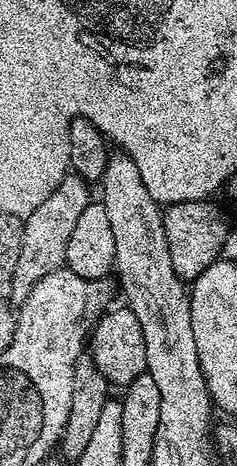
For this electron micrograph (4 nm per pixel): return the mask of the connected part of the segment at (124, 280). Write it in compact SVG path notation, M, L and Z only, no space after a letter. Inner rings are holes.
M125 154L117 155L109 157L104 168L100 181L100 186L103 187L100 200L104 203L110 228L113 229L116 282L119 289L120 286L122 288L127 309L134 312L138 324L141 325L142 338L146 345L145 373L154 379L160 393L160 411L154 439L157 442L164 442L164 450L214 450L212 421L210 422L214 408L204 374L201 372L197 345L194 343L193 326L190 324L190 296L185 285L172 270L162 222L163 213L142 184L134 162Z

